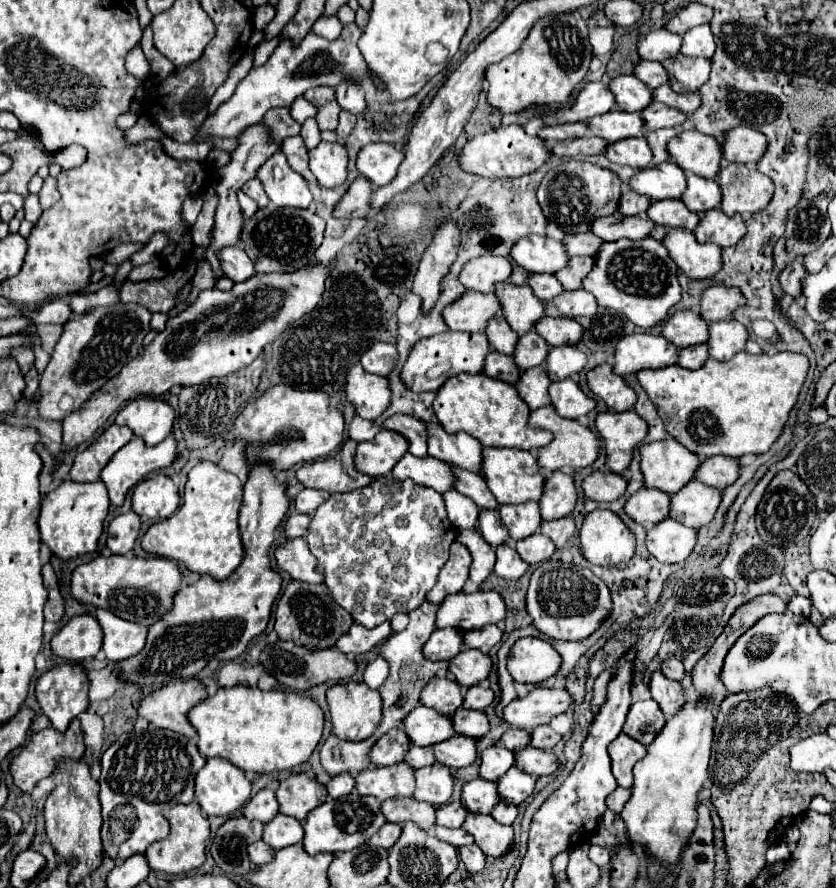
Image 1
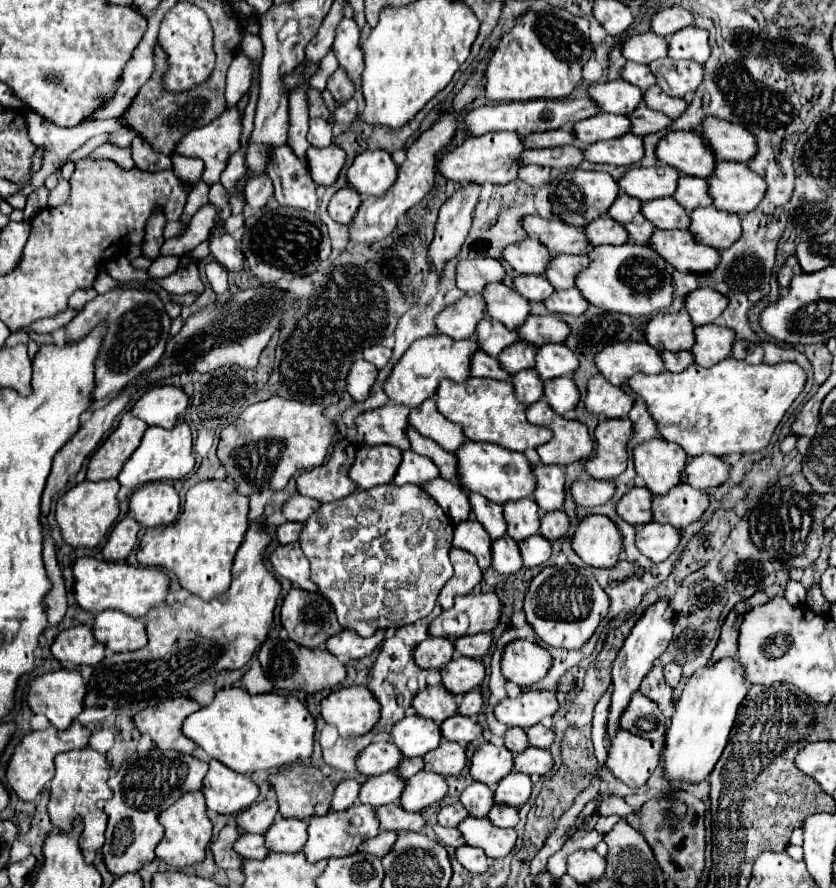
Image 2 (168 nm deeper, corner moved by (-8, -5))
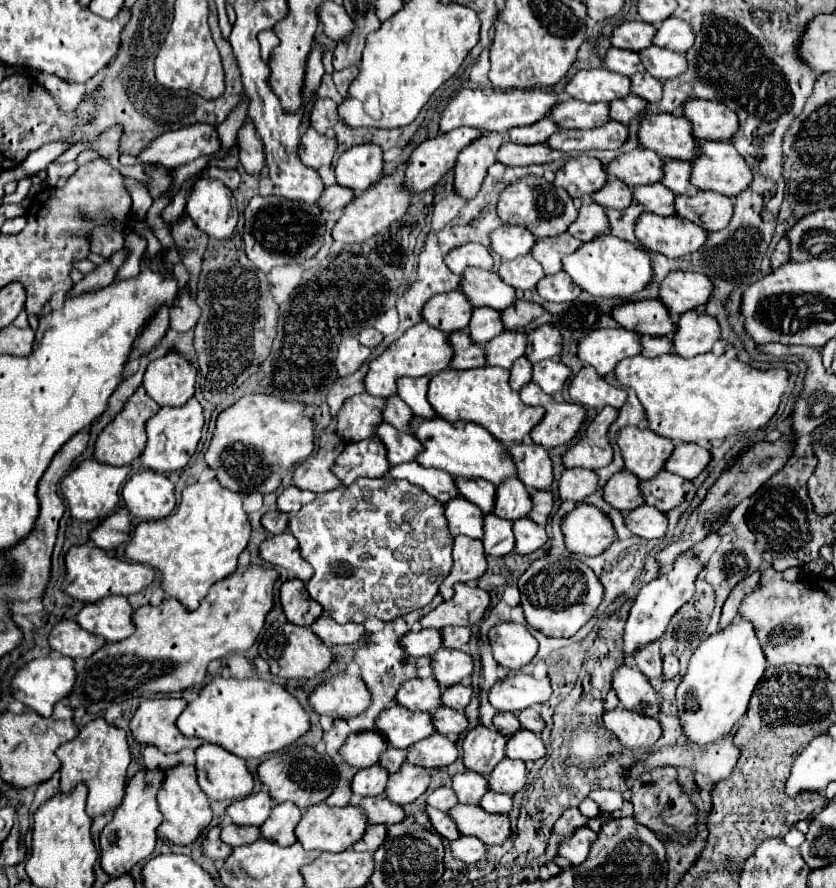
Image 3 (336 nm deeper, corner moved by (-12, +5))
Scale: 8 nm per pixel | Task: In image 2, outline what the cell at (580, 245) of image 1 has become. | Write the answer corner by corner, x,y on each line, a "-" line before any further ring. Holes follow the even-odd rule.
525,216
521,220
527,236
537,236
551,254
583,254
589,246
587,236
581,228
571,228
563,220
543,218
543,216

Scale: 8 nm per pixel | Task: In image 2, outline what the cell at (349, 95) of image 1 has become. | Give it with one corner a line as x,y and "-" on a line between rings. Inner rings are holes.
343,18
335,32
335,42
331,48
339,60
339,66
343,66
349,74
349,78
359,86
361,84
361,72
363,72
363,52
359,42
359,28
353,18

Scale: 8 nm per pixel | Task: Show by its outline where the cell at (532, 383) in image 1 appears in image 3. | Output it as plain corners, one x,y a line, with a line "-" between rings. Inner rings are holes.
519,358
513,368
511,368
511,378
509,384
515,392
519,392
523,386
527,386
531,382
531,372
533,372
533,364
529,362
529,358

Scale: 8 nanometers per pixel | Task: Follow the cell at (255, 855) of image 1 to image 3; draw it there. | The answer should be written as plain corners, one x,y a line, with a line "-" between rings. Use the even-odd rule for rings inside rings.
225,824
221,830
221,840
233,848
253,844
261,838
261,830
257,826
237,826
237,824

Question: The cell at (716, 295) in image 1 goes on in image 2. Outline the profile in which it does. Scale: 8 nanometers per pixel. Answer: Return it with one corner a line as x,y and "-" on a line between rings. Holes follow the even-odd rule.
697,288
697,290
689,292
689,298
685,298
683,306
687,308
687,312
691,316
691,322
695,326
703,326
703,324
715,322
715,318
719,318
723,314
727,304
729,304
727,298
719,296
711,288

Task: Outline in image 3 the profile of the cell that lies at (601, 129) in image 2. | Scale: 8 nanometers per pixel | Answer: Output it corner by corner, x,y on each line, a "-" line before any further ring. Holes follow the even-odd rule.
577,100
557,104
549,116
559,128
599,128
611,120
609,104
589,104

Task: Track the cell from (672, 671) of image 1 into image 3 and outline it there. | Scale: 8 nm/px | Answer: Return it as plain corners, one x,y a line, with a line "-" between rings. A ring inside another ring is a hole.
665,656
663,658
663,678
675,678
679,674
679,658

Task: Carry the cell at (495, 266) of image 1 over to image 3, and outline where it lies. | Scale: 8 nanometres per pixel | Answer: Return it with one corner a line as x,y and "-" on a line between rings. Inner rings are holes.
467,244
467,246
451,250
445,256
445,264
453,274
461,276
469,266
479,266
483,270
491,270
493,256
491,256
491,250
481,244

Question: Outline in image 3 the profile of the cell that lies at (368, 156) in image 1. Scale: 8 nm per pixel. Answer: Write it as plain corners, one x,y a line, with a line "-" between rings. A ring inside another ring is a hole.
359,144
341,154
335,166
337,184
351,190
367,190
383,174
383,150
377,144

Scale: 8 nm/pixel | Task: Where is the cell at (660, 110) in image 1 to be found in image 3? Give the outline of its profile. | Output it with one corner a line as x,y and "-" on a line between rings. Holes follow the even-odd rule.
629,94
629,98
623,98
621,102
611,102
609,106
613,110
613,120
617,120
621,124
629,124
635,116
645,112
647,102
643,98
639,98
637,94

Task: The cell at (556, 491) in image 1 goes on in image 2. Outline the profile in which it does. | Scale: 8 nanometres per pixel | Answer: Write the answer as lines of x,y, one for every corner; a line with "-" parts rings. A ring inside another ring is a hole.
533,466
533,474
537,476
537,492
533,498
541,512
551,512
563,508
563,486
565,486
565,470
561,466

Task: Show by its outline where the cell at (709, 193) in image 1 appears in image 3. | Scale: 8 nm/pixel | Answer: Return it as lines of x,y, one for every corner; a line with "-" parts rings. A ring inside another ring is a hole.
667,160
665,162
665,178
661,180
661,184
665,184
669,190
673,190
675,194
685,194
685,196
693,196
699,190
691,184
691,170
693,166
689,162
681,162
681,160

